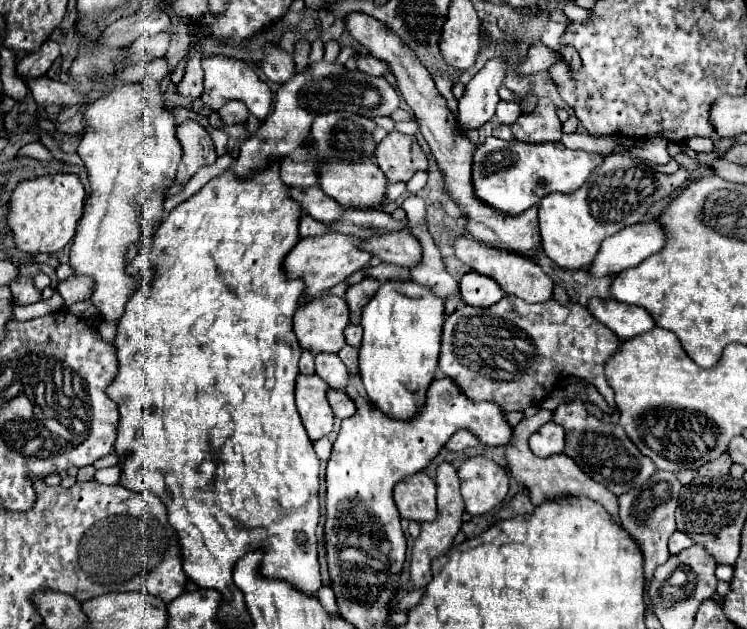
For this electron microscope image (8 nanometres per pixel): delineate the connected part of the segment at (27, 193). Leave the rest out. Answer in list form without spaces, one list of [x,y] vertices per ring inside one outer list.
[[[53,174],[19,182],[9,200],[9,228],[15,246],[21,252],[55,254],[75,236],[77,222],[83,216],[85,188],[77,174]]]

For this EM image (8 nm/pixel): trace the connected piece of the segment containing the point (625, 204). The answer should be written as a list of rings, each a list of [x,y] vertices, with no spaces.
[[[611,154],[599,164],[589,180],[577,192],[561,194],[553,192],[539,202],[539,234],[545,254],[561,268],[587,268],[597,254],[601,242],[619,230],[637,224],[645,216],[647,208],[673,194],[689,178],[685,168],[673,174],[659,174],[649,164],[629,158],[627,154]]]

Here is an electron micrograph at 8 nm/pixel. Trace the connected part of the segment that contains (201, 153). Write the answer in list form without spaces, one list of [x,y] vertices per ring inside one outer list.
[[[195,120],[179,124],[175,130],[175,138],[181,142],[181,148],[183,148],[183,158],[177,168],[175,182],[185,186],[201,166],[213,164],[217,160],[217,154],[215,154],[211,136]]]

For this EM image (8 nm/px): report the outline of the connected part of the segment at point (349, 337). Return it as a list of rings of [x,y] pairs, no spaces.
[[[347,326],[347,328],[345,328],[345,340],[347,340],[349,346],[359,348],[359,346],[361,346],[361,338],[363,338],[361,326]]]

